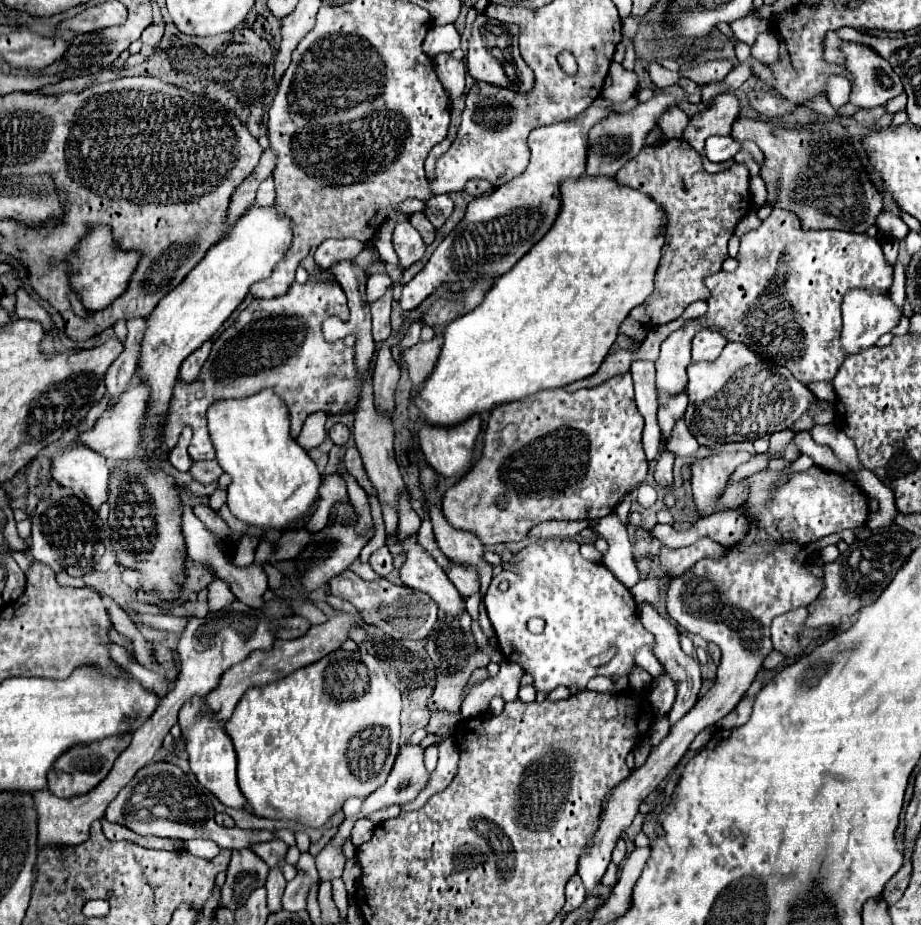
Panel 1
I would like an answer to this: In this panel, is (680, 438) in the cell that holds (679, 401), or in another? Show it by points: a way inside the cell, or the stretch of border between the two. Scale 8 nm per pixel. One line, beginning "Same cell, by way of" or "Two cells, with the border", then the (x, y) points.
Two cells, with the border (666, 440), (669, 440), (672, 430), (674, 429), (675, 423), (681, 417), (685, 417)

